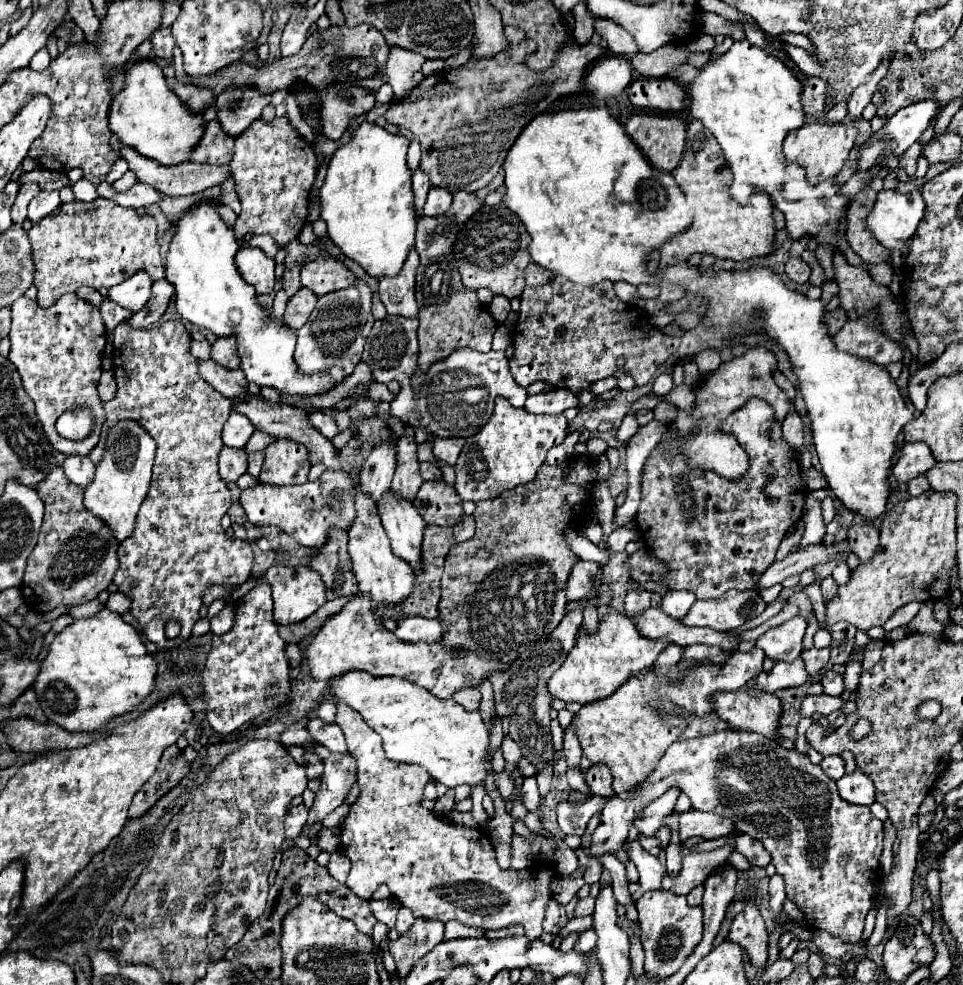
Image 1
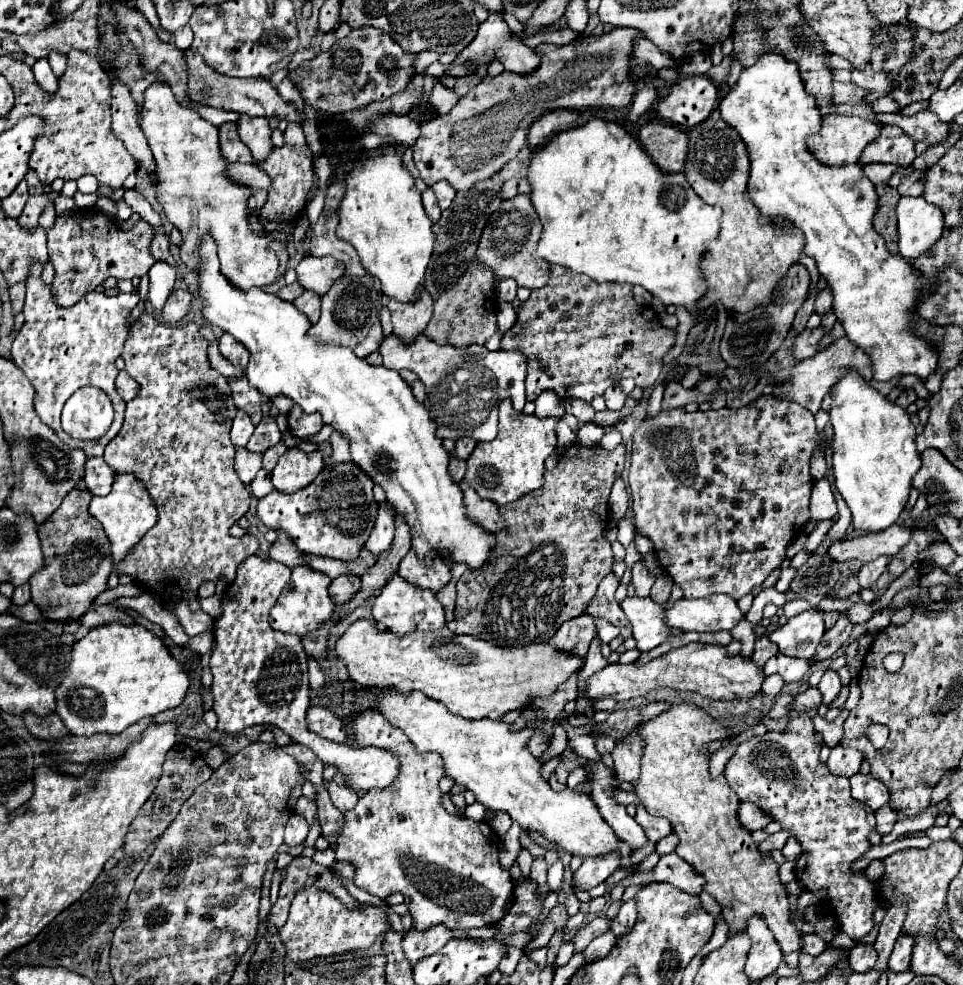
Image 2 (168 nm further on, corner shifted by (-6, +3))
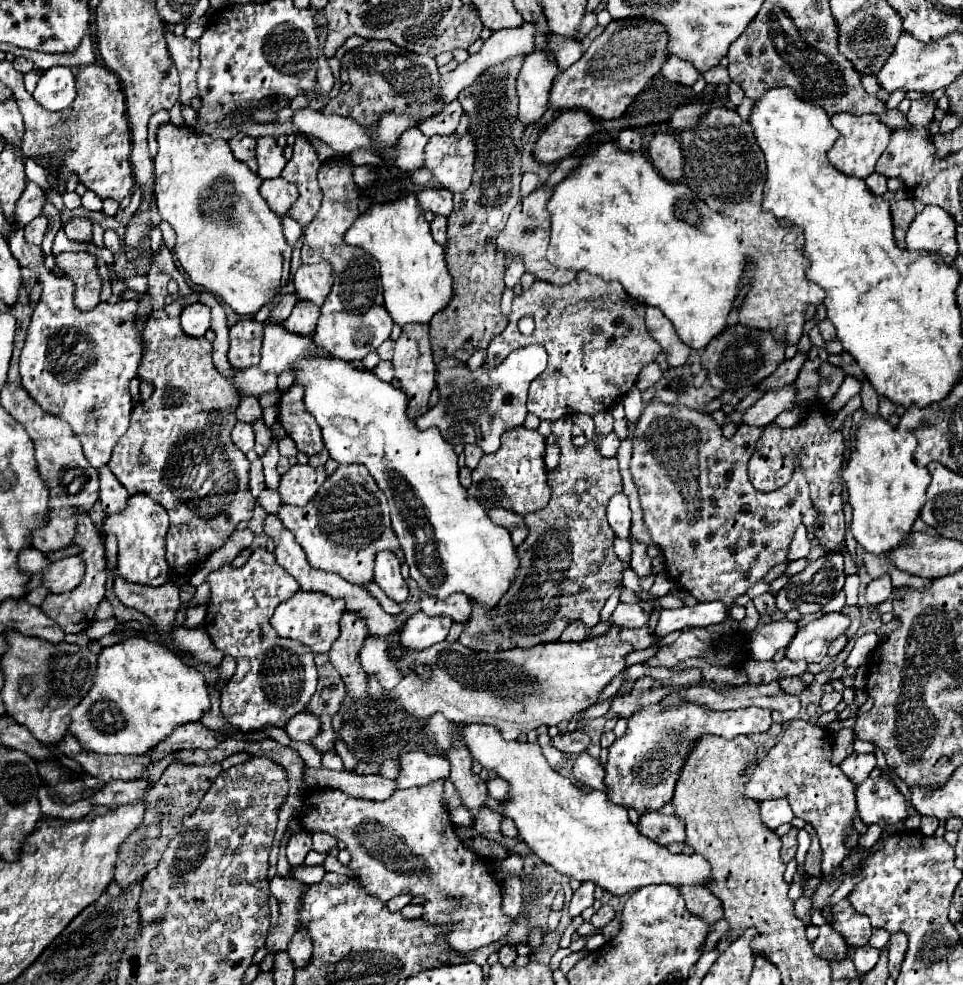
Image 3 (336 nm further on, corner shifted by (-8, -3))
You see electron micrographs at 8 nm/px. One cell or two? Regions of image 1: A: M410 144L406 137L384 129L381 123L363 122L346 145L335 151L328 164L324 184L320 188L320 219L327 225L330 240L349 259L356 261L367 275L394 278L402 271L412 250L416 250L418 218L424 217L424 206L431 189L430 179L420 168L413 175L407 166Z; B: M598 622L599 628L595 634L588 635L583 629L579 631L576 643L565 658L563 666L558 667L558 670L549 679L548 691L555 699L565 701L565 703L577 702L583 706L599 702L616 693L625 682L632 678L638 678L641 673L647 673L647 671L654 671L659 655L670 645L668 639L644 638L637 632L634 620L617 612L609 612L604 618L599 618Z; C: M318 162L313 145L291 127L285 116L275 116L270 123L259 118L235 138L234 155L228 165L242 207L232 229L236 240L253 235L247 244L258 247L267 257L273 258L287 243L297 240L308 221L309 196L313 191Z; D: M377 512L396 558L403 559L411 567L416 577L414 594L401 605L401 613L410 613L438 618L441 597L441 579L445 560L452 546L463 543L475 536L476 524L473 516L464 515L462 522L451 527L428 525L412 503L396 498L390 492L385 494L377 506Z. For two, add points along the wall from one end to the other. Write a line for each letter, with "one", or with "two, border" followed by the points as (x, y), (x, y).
A: two, border (412, 175), (413, 206), (418, 217)
B: one
C: two, border (253, 235), (257, 233), (268, 234), (282, 247)
D: two, border (427, 523), (421, 542), (421, 572), (414, 574)

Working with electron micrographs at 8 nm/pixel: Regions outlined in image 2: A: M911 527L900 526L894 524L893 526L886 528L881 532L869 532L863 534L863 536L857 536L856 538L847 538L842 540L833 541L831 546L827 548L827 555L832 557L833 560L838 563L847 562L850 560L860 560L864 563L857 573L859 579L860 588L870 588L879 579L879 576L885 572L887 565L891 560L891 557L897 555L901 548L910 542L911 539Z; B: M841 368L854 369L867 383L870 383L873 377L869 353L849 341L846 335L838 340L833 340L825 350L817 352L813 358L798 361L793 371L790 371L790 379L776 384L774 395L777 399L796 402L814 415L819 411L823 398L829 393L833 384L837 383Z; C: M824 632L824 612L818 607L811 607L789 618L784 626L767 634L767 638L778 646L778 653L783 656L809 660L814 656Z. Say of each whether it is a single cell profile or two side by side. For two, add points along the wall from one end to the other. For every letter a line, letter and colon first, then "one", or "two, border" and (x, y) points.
A: two, border (891, 556), (881, 554), (864, 563)
B: one
C: one

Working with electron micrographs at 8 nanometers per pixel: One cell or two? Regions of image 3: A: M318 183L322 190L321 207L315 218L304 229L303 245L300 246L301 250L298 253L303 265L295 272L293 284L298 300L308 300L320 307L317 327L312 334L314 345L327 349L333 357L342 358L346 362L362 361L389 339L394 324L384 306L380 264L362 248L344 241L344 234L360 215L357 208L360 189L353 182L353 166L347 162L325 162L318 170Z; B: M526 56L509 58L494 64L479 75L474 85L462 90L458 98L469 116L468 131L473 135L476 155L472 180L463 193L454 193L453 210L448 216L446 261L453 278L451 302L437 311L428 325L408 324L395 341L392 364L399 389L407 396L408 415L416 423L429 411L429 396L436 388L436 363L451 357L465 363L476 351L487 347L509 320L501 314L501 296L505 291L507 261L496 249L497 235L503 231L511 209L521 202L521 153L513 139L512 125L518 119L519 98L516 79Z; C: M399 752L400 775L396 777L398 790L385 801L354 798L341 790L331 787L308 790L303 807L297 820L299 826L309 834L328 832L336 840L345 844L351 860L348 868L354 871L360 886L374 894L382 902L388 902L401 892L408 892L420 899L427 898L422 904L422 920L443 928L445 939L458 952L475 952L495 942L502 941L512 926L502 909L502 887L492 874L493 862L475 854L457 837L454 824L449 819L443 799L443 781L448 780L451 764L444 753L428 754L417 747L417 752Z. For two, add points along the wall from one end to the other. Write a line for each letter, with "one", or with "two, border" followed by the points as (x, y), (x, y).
A: two, border (303, 264), (310, 264), (324, 259), (331, 265), (333, 283), (323, 303), (319, 306)
B: two, border (428, 325), (429, 345), (435, 363)
C: two, border (442, 781), (435, 780), (424, 785), (398, 789)

